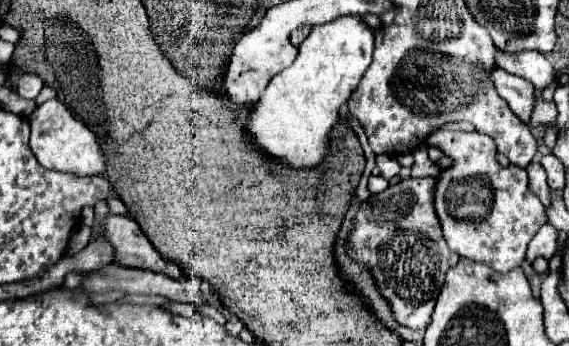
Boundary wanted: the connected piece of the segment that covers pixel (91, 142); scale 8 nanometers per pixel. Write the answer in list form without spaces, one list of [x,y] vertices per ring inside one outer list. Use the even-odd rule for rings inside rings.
[[[49,99],[39,105],[31,117],[31,151],[45,169],[57,169],[75,175],[99,175],[105,173],[105,157],[99,149],[95,133],[91,133],[81,121],[77,121],[59,99]]]

